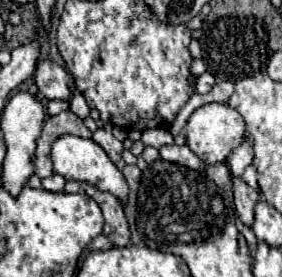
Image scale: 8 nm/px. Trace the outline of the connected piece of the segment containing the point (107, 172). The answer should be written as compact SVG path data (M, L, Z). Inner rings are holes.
M73 135L59 137L53 143L51 157L53 157L55 173L63 175L67 181L71 181L71 179L85 181L89 185L95 185L99 191L113 193L121 203L127 201L127 181L125 181L123 173L111 163L111 159L105 155L105 151L93 139L81 139L81 137L73 137Z

